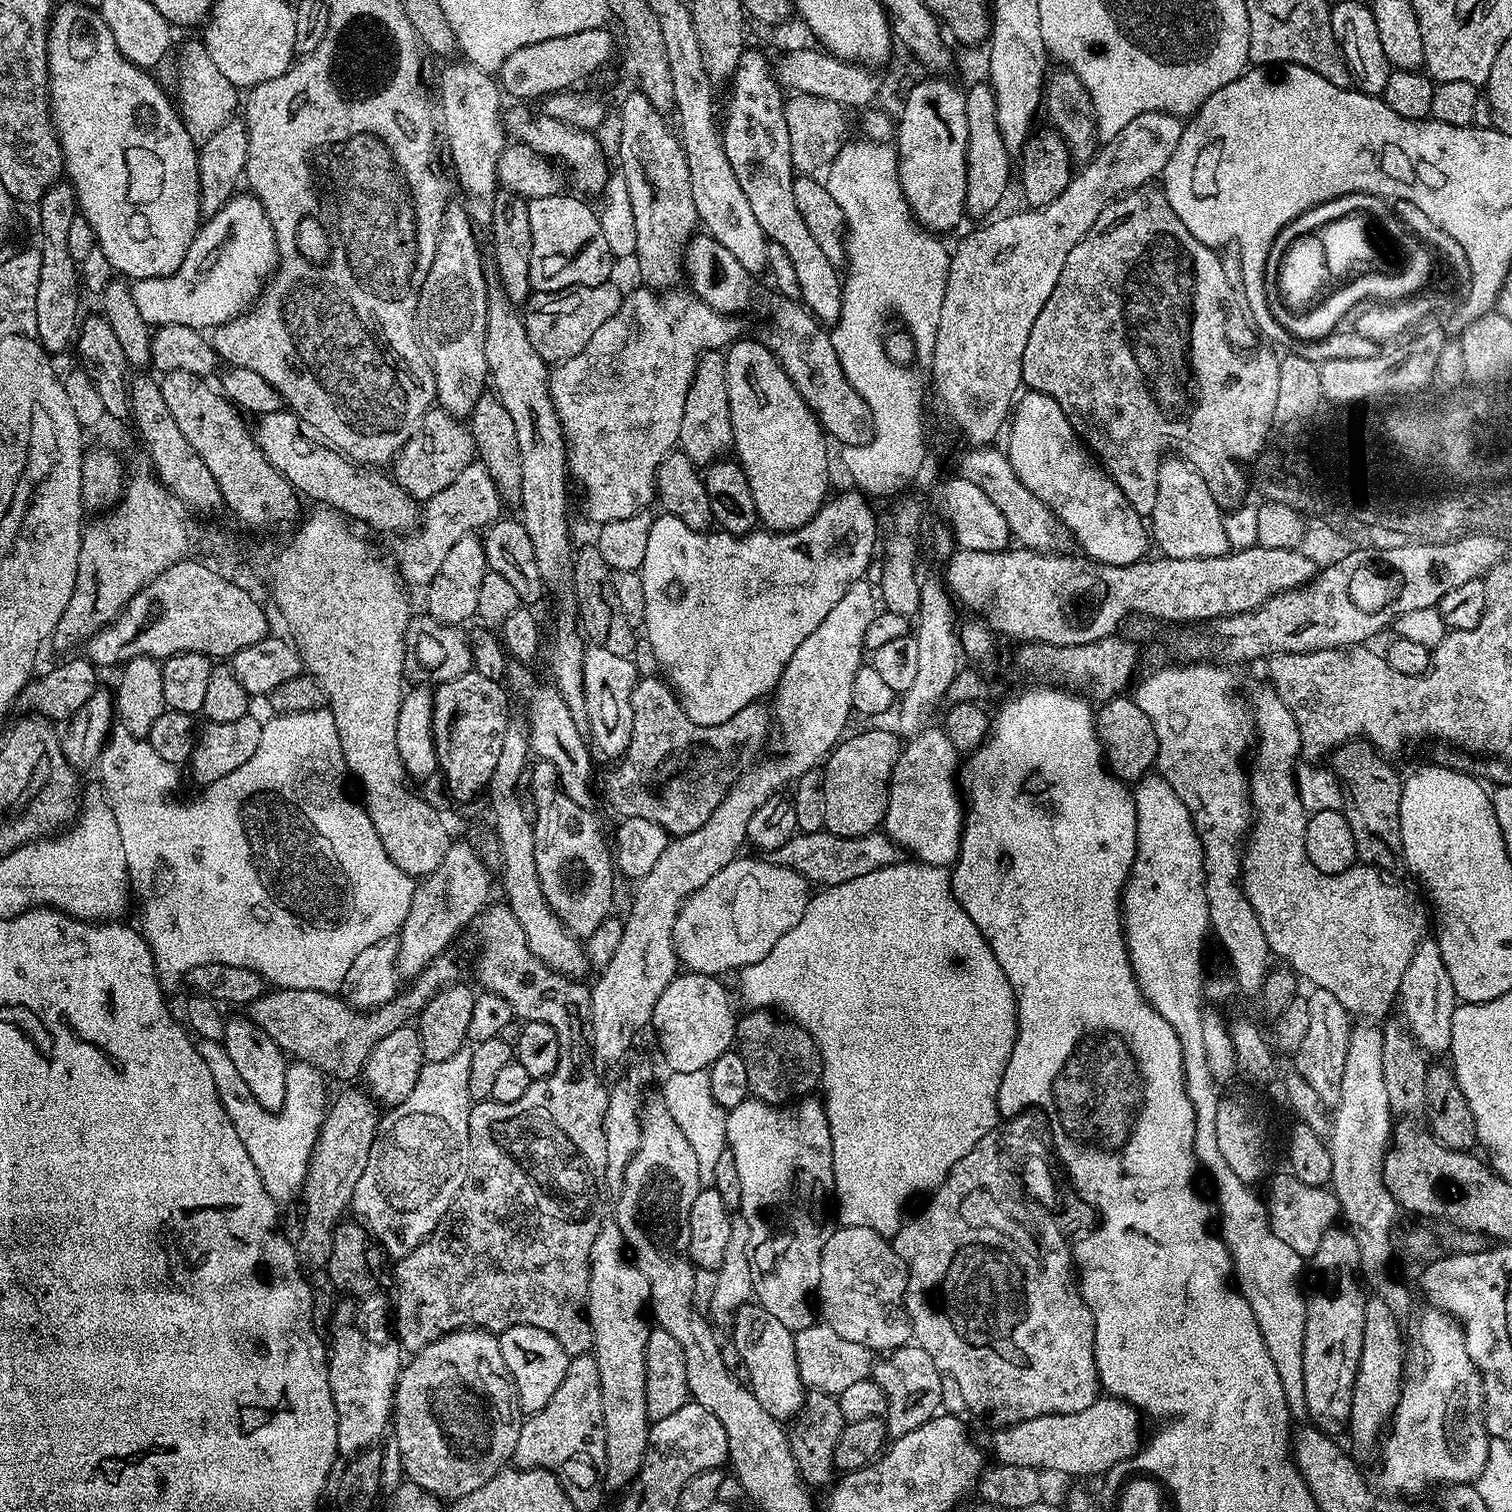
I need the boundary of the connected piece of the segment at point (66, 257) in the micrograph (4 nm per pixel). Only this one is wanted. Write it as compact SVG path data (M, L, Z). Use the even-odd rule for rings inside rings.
M61 180L40 199L38 211L38 265L39 280L36 302L36 339L45 352L51 356L71 347L78 332L78 290L80 292L80 270L78 262L72 259L67 245L67 231L73 218L78 215L75 192L71 184Z

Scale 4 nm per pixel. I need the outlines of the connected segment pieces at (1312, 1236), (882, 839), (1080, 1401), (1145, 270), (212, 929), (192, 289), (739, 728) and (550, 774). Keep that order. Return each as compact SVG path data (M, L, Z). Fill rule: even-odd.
M1287 1171L1280 1172L1272 1180L1266 1195L1266 1207L1268 1209L1268 1224L1294 1250L1294 1254L1310 1258L1318 1250L1318 1244L1328 1228L1337 1223L1340 1216L1340 1203L1335 1192L1327 1187L1318 1185L1306 1185L1299 1178Z
M823 830L816 833L800 832L792 836L790 842L778 846L771 853L770 859L778 866L802 874L808 879L809 885L829 888L842 882L851 882L854 878L862 878L862 874L874 874L874 870L901 863L902 849L880 830L865 836L839 836Z
M987 1136L976 1143L976 1148L970 1150L970 1154L966 1154L966 1158L962 1158L962 1162L958 1162L948 1171L947 1178L927 1197L927 1200L929 1199L928 1205L912 1221L909 1219L907 1222L901 1223L900 1229L896 1231L895 1237L891 1241L893 1250L902 1257L904 1264L908 1268L908 1285L904 1295L904 1309L908 1311L908 1317L912 1319L912 1335L915 1343L919 1344L922 1350L926 1350L926 1354L930 1354L930 1358L934 1358L934 1366L938 1366L941 1374L954 1378L954 1382L958 1382L958 1386L962 1390L962 1398L966 1398L968 1408L971 1411L976 1411L980 1416L985 1416L988 1420L993 1420L993 1425L996 1426L1017 1424L1023 1420L1049 1416L1050 1414L1074 1414L1078 1410L1086 1410L1086 1406L1090 1406L1095 1402L1102 1392L1100 1379L1096 1373L1096 1363L1094 1362L1094 1318L1092 1317L1092 1312L1086 1306L1083 1296L1080 1294L1079 1287L1074 1283L1074 1257L1064 1249L1064 1244L1060 1244L1060 1236L1056 1236L1056 1228L1052 1228L1052 1220L1048 1220L1048 1216L1044 1216L1044 1212L1040 1208L1031 1208L1016 1202L1016 1200L1021 1199L1016 1198L1016 1196L1022 1196L1022 1194L1010 1194L1008 1192L1008 1196L1002 1196L1000 1182L994 1182L994 1145L991 1136Z
M1163 187L1135 188L1113 200L1110 207L1102 210L1098 222L1094 222L1086 238L1082 238L1082 242L1078 242L1078 246L1070 250L1070 255L1062 266L1062 274L1058 274L1058 286L1054 286L1054 294L1046 298L1046 306L1042 306L1042 314L1034 318L1034 326L1030 326L1030 338L1026 338L1026 350L1022 353L1023 387L1046 394L1054 398L1058 406L1062 406L1066 418L1081 441L1095 453L1118 490L1126 494L1126 502L1130 502L1137 514L1145 518L1151 517L1154 510L1154 498L1158 494L1156 474L1162 457L1168 453L1179 454L1195 461L1206 486L1210 486L1210 494L1214 494L1214 502L1221 510L1239 509L1248 490L1249 477L1240 469L1236 460L1255 461L1265 447L1264 439L1267 438L1268 431L1274 428L1280 360L1275 356L1277 353L1262 342L1258 335L1237 289L1236 292L1232 289L1232 280L1220 261L1220 255L1217 249L1208 248L1198 242L1198 238L1194 238L1194 234L1190 234L1190 230L1182 226L1182 218L1174 214L1174 206L1170 206Z
M328 708L322 710L314 710L313 712L303 712L302 714L272 714L269 720L265 719L262 723L262 742L258 742L258 750L254 750L254 755L250 757L250 762L246 762L246 766L242 766L238 770L234 770L230 774L226 774L222 778L218 778L213 784L201 787L200 793L193 800L175 800L172 797L172 791L180 784L181 769L175 764L166 762L162 758L158 758L158 753L154 751L154 746L150 746L147 739L130 734L130 730L126 730L122 726L113 727L108 741L104 744L103 750L100 751L100 759L98 761L98 769L100 768L100 776L98 783L104 788L104 797L108 800L110 810L114 814L114 822L118 822L118 835L122 838L122 850L126 850L126 866L128 867L128 879L130 881L131 891L140 899L140 920L144 923L142 927L142 935L144 941L150 946L152 957L156 963L157 973L161 977L167 978L171 972L180 972L187 974L194 966L206 966L210 962L222 962L226 966L246 966L246 970L254 970L259 976L263 976L269 985L276 988L293 988L294 990L318 990L319 992L339 993L342 986L342 978L346 978L346 970L350 970L350 966L354 963L354 958L358 958L358 954L362 954L362 950L367 950L369 946L374 946L374 942L382 942L386 938L396 936L400 928L406 922L406 914L410 914L410 902L414 902L414 890L417 881L411 876L407 876L402 870L398 870L398 866L394 864L386 852L386 846L382 846L382 838L378 838L378 830L374 830L374 822L370 822L368 811L364 809L363 803L354 801L348 797L348 792L344 789L344 776L346 780L346 769L344 767L344 755L342 754L342 746L338 738L338 726L334 726L334 714Z
M237 194L226 202L222 210L218 210L218 214L207 217L201 223L190 242L190 250L186 250L186 258L182 258L182 266L178 266L174 274L162 278L142 278L132 284L134 303L150 326L177 324L201 330L219 328L244 315L255 305L277 263L276 235L262 202L251 194Z
M645 676L637 679L632 695L632 737L630 746L624 755L615 761L616 764L604 776L604 796L608 804L617 812L617 817L644 818L655 824L661 824L669 837L685 836L710 818L714 810L726 798L726 794L736 783L738 767L736 763L752 756L764 744L764 731L770 724L770 716L760 709L759 703L746 706L726 722L718 726L698 726L690 722L680 705L675 692L663 679L656 676Z
M540 760L533 763L530 768L530 780L532 776L532 804L534 809L534 823L532 829L534 830L534 862L538 866L538 882L542 882L542 894L546 894L546 902L550 906L550 910L554 910L554 914L558 914L558 918L573 936L577 938L586 938L590 934L594 934L594 930L598 930L598 926L602 926L602 922L613 911L612 908L612 872L614 876L614 856L610 851L610 844L604 841L604 836L600 833L600 828L596 825L596 820L591 815L593 814L589 809L578 806L578 802L574 802L560 787L560 775L558 770L550 762Z

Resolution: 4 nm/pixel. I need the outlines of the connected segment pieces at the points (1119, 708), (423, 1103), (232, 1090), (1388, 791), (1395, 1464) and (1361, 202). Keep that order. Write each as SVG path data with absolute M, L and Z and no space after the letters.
M1121 694L1113 700L1105 700L1095 709L1096 733L1104 749L1106 767L1121 782L1139 782L1153 771L1158 754L1158 738L1154 734L1154 722L1146 718L1131 695Z
M465 1046L443 1062L425 1063L410 1098L380 1117L366 1170L354 1186L350 1212L389 1257L399 1258L417 1248L448 1213L466 1182L472 1161L471 1057L472 1048Z
M200 1040L198 1047L202 1062L206 1062L214 1078L214 1086L218 1086L218 1098L226 1114L230 1114L230 1122L234 1122L234 1130L238 1130L238 1138L242 1138L242 1146L246 1146L246 1154L250 1154L250 1162L254 1162L254 1170L258 1170L266 1186L266 1194L270 1194L280 1206L284 1206L287 1200L295 1201L308 1176L308 1163L324 1121L325 1077L311 1064L289 1063L284 1105L278 1110L269 1110L250 1094L250 1086L246 1086L242 1074L234 1070L234 1062L230 1062L230 1054L226 1054L221 1041Z
M1353 738L1331 753L1331 771L1340 781L1344 795L1344 817L1350 822L1354 834L1354 846L1359 863L1381 868L1381 873L1392 874L1401 867L1404 851L1402 850L1402 830L1400 829L1400 803L1402 802L1402 776L1399 776L1384 760L1377 749L1366 740Z
M1429 1307L1428 1312L1424 1312L1420 1316L1420 1325L1416 1328L1416 1340L1420 1343L1420 1348L1424 1351L1424 1369L1417 1376L1409 1375L1403 1381L1400 1389L1400 1401L1396 1407L1396 1411L1392 1414L1390 1427L1387 1429L1386 1435L1382 1440L1380 1452L1380 1484L1388 1491L1388 1494L1399 1494L1404 1498L1416 1498L1419 1492L1427 1490L1431 1484L1435 1486L1468 1486L1476 1481L1482 1474L1482 1470L1486 1466L1486 1458L1488 1457L1488 1427L1484 1424L1484 1413L1486 1405L1484 1402L1484 1379L1480 1377L1480 1372L1474 1366L1474 1362L1470 1358L1470 1354L1466 1350L1466 1342L1464 1341L1464 1330L1459 1320L1454 1316L1449 1316L1447 1312L1441 1312L1439 1308Z
M1355 192L1349 196L1340 196L1336 200L1331 200L1325 204L1319 204L1318 207L1310 209L1308 212L1304 212L1297 220L1291 220L1286 227L1284 227L1278 234L1278 238L1274 242L1274 246L1270 250L1270 254L1266 258L1266 270L1264 271L1264 289L1266 290L1266 298L1268 299L1268 305L1270 310L1274 314L1274 318L1278 318L1278 322L1283 326L1284 329L1290 333L1291 336L1296 337L1297 341L1304 340L1320 340L1325 336L1328 336L1330 333L1337 331L1341 327L1341 324L1338 322L1338 318L1346 318L1351 309L1356 310L1361 307L1361 304L1358 302L1358 298L1362 298L1364 294L1364 282L1358 282L1354 286L1350 286L1348 290L1340 292L1336 298L1332 298L1324 308L1320 308L1316 312L1316 316L1310 316L1310 318L1292 318L1288 312L1282 310L1282 306L1278 304L1276 300L1276 290L1274 290L1274 272L1276 272L1276 260L1280 260L1282 252L1286 250L1288 242L1306 232L1306 230L1312 230L1312 226L1320 224L1322 220L1326 218L1334 218L1338 214L1344 214L1352 208L1370 208L1370 212L1373 212L1376 218L1384 218L1386 220L1386 226L1392 228L1392 246L1398 245L1396 248L1396 260L1398 261L1398 266L1406 266L1408 268L1408 280L1414 282L1416 286L1416 293L1418 294L1418 284L1429 283L1430 278L1428 275L1432 272L1432 256L1427 247L1416 236L1413 235L1411 231L1408 230L1401 223L1400 217L1393 212L1393 209L1389 207L1387 203L1379 196L1368 196L1364 192Z

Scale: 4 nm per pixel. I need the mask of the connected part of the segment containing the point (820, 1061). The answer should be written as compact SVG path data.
M748 1010L745 1011L745 1016L742 1015L737 1019L736 1022L736 1038L735 1038L735 1047L738 1049L740 1053L740 1057L742 1058L742 1062L746 1062L746 1078L748 1079L748 1091L751 1093L755 1099L761 1100L762 1102L766 1102L767 1104L779 1104L781 1106L795 1101L797 1098L807 1097L809 1094L815 1093L812 1092L821 1087L822 1077L824 1074L824 1059L820 1056L820 1048L814 1042L814 1038L811 1034L800 1027L798 1024L792 1023L791 1020L785 1018L783 1015L777 1014L772 1010Z

